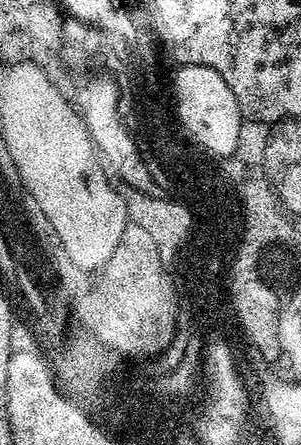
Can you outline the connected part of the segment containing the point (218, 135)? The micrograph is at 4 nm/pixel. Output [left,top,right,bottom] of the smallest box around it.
[174,64,244,156]

